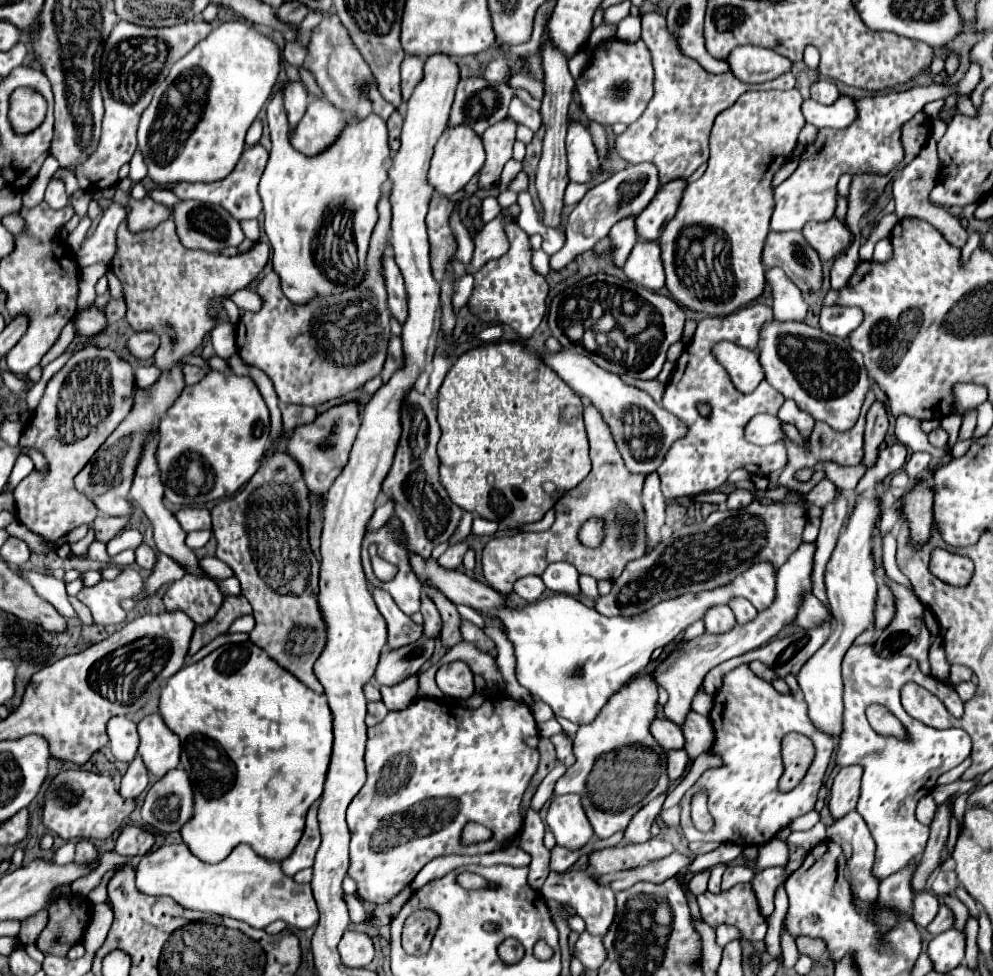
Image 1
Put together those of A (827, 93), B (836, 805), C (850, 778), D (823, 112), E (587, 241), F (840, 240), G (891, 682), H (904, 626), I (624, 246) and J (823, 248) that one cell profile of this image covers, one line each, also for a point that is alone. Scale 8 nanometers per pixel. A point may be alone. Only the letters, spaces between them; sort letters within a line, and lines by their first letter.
A
B C
D
E
F J
G
H
I

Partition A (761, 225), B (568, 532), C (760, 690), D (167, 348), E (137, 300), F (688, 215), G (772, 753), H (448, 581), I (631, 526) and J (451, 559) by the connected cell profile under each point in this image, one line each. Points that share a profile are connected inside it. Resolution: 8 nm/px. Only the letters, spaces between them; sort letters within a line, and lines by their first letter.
A F
B I
C G
D E
H
J

